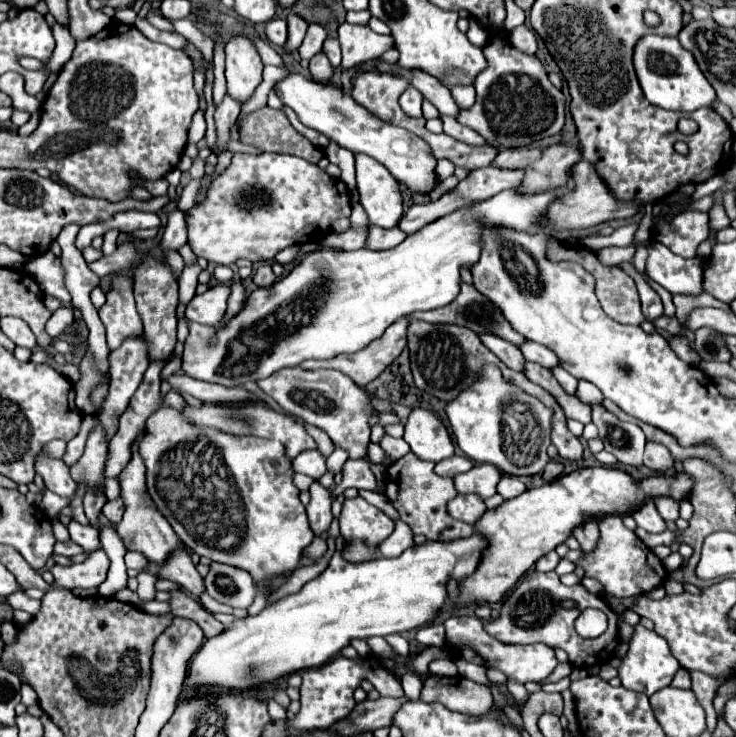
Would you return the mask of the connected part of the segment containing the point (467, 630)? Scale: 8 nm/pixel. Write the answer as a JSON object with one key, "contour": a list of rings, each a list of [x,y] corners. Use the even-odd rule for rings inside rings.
{"contour":[[[450,616],[446,622],[446,650],[454,658],[462,658],[466,662],[474,662],[486,668],[498,668],[506,674],[508,680],[526,684],[526,682],[540,682],[544,680],[558,664],[554,648],[546,644],[502,644],[500,640],[494,640],[486,630],[478,616]]]}

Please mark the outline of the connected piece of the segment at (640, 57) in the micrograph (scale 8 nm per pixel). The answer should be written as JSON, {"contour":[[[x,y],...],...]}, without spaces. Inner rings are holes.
{"contour":[[[656,34],[644,36],[634,48],[634,66],[644,96],[654,106],[678,112],[694,112],[702,106],[712,108],[712,104],[716,102],[714,88],[700,72],[698,64],[694,62],[694,56],[682,48],[678,38],[666,38]]]}

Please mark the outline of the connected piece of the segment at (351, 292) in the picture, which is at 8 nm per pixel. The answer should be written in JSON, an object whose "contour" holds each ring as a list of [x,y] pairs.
{"contour":[[[504,190],[474,208],[456,210],[426,224],[420,232],[406,236],[404,242],[386,250],[316,250],[306,254],[288,276],[274,282],[274,286],[258,288],[246,298],[246,306],[218,330],[218,326],[204,326],[188,322],[189,334],[182,352],[182,370],[198,380],[216,382],[228,388],[246,382],[268,378],[276,370],[298,366],[310,358],[332,358],[340,352],[356,352],[372,340],[380,338],[384,330],[402,316],[416,310],[434,310],[452,302],[460,292],[460,266],[470,268],[480,256],[480,234],[484,224],[500,224],[516,230],[536,230],[546,206],[558,196],[558,190],[524,198],[514,190]]]}

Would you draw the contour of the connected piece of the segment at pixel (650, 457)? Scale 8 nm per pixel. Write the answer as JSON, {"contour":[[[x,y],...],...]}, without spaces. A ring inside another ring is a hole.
{"contour":[[[648,442],[646,452],[644,452],[644,466],[656,474],[664,474],[674,468],[674,458],[670,456],[666,446],[656,444],[656,442]]]}

